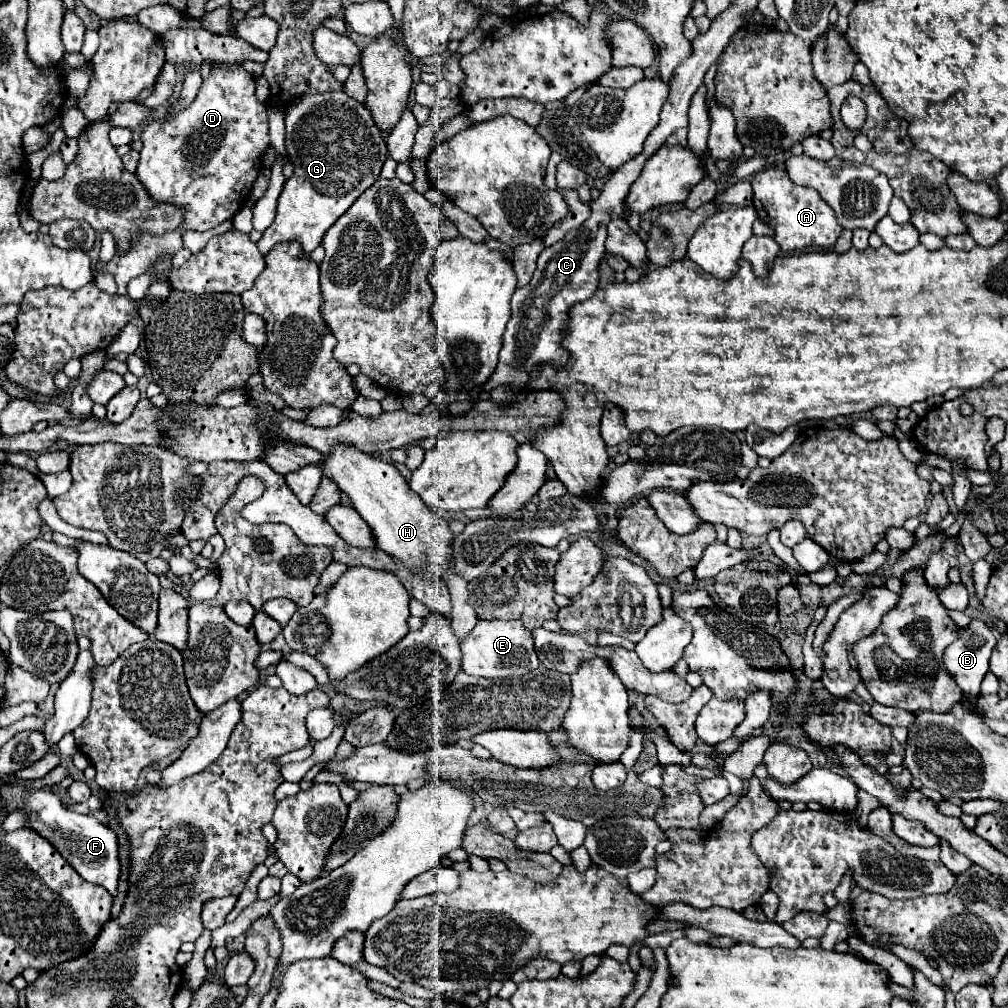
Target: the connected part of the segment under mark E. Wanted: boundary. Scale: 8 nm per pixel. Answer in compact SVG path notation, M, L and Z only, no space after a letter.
M479 619L477 625L461 641L461 651L463 651L461 669L467 675L475 675L475 677L507 677L519 671L533 671L539 667L533 635L529 629L523 627L521 621Z

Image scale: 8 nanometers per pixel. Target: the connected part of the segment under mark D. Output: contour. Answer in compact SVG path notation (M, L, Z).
M215 65L209 73L209 77L203 81L197 97L193 103L169 117L153 119L149 121L143 131L141 131L141 159L137 167L137 177L143 181L147 187L149 195L155 201L165 201L173 205L181 205L187 209L183 225L175 233L165 233L163 237L137 237L137 245L125 257L113 257L109 263L97 261L95 269L107 269L115 275L117 281L117 293L123 295L127 289L127 283L133 277L143 275L147 269L151 269L157 261L159 255L163 253L177 253L183 243L181 243L181 231L183 229L195 229L195 231L207 231L223 223L225 219L233 217L237 209L241 207L241 201L249 195L253 181L259 175L259 163L261 155L269 147L269 123L267 123L267 105L261 103L255 97L255 77L247 73L241 65Z

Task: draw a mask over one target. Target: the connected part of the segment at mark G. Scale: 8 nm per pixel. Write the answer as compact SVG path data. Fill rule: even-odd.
M343 91L295 97L295 101L289 103L285 127L285 149L295 171L285 181L277 199L275 221L263 231L257 247L261 253L269 253L275 243L295 239L305 253L311 253L321 245L325 231L379 179L387 159L387 145L371 111Z

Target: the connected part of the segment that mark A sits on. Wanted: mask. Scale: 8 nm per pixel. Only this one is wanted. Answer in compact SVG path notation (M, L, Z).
M765 169L757 173L751 181L755 197L753 207L757 211L757 217L775 229L775 239L783 253L803 251L811 247L833 247L839 233L843 231L841 225L837 225L837 219L833 217L833 211L825 201L821 201L821 195L813 189L801 189L799 185L793 185L789 181L789 175L785 169Z

